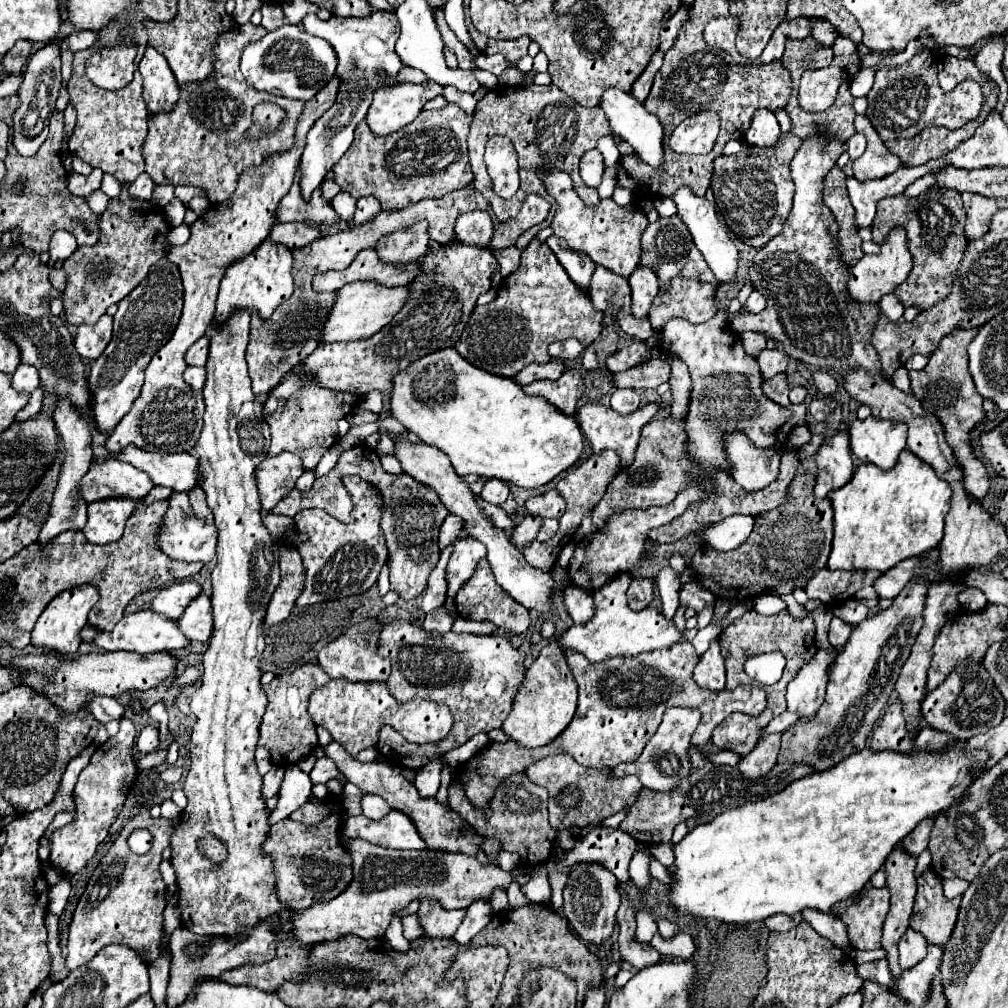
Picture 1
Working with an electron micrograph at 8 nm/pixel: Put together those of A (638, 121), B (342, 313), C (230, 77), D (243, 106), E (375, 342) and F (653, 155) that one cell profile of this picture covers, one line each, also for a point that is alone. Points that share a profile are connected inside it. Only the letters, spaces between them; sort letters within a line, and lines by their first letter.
A F
B
C D
E

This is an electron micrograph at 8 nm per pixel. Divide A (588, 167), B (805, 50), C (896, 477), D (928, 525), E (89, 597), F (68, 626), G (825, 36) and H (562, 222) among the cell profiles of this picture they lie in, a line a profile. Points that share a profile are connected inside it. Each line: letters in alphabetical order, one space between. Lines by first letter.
A
B
C D
E F
G
H

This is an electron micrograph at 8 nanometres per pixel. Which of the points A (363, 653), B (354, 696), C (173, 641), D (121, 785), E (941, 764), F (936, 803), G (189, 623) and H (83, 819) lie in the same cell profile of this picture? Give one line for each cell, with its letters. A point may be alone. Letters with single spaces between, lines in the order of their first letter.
A
B
C
D H
E F
G

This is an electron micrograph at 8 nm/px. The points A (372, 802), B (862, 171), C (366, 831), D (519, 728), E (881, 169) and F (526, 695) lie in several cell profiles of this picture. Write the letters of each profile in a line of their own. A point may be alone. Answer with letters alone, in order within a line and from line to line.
A
B E
C
D F

